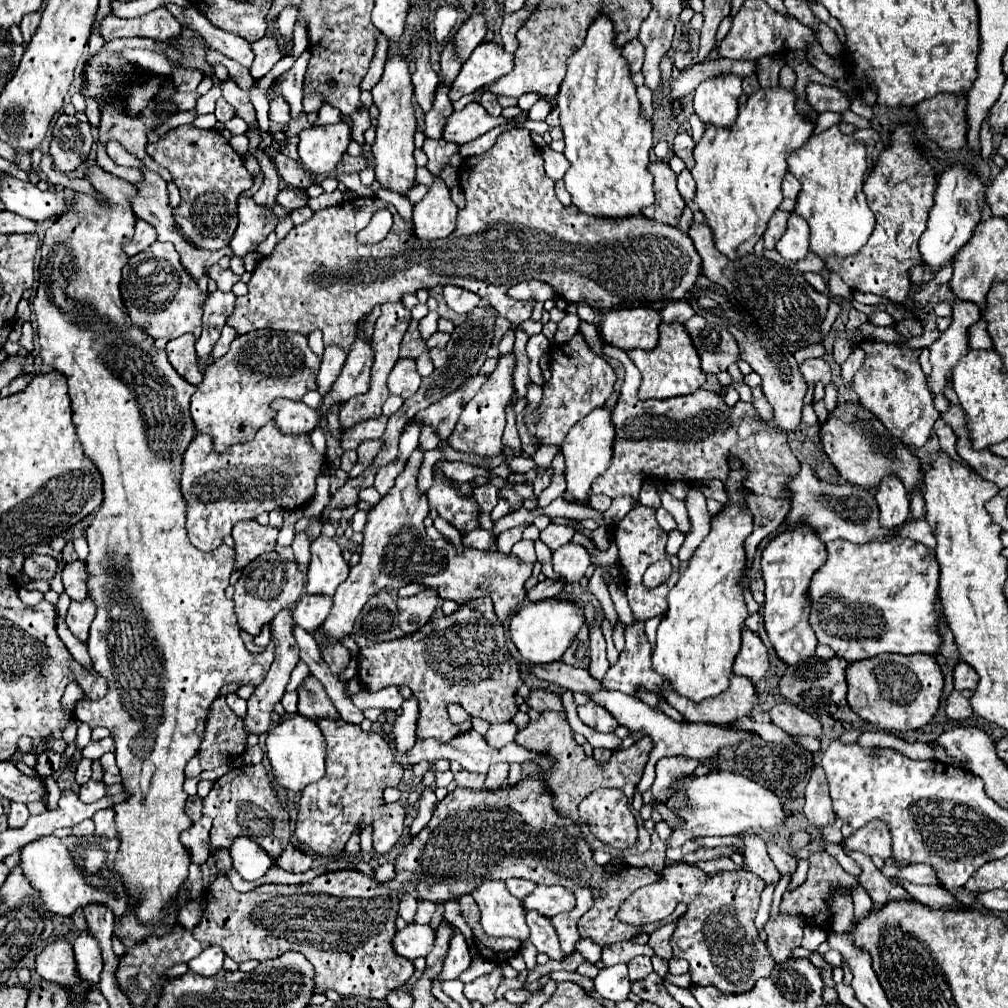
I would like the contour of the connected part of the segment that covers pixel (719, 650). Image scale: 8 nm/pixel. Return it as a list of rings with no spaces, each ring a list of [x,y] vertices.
[[[747,468],[731,470],[729,478],[725,480],[725,492],[729,496],[723,510],[715,516],[711,516],[711,530],[699,544],[699,548],[693,552],[689,560],[689,568],[681,574],[679,582],[673,586],[673,590],[667,594],[669,608],[657,628],[657,644],[653,650],[653,668],[659,672],[665,680],[671,680],[671,686],[677,694],[687,696],[693,702],[701,702],[705,698],[713,698],[727,690],[729,678],[731,678],[731,666],[733,660],[741,648],[741,630],[745,624],[745,618],[749,616],[743,600],[743,586],[741,580],[745,576],[747,568],[747,554],[743,548],[745,538],[753,532],[753,518],[751,512],[745,506],[745,478]]]

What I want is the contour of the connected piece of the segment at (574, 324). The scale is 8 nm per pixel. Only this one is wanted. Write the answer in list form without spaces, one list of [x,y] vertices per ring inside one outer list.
[[[567,312],[567,316],[563,318],[563,322],[559,322],[555,340],[557,340],[557,344],[565,344],[565,342],[569,342],[577,332],[579,332],[579,318],[577,318],[575,312]]]

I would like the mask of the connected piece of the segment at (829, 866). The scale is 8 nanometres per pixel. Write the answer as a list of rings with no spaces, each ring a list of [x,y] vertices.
[[[815,852],[815,854],[809,856],[809,874],[807,874],[805,884],[801,884],[799,888],[783,894],[781,912],[783,914],[801,914],[811,924],[827,930],[831,926],[831,912],[827,910],[827,898],[831,896],[831,892],[835,888],[853,890],[855,884],[857,884],[857,878],[851,876],[851,874],[847,874],[833,856],[829,856],[827,852]]]

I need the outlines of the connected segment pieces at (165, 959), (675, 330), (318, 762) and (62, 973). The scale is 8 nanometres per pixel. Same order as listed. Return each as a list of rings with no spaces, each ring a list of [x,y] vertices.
[[[175,924],[173,930],[169,934],[165,934],[163,938],[149,936],[143,944],[137,944],[121,958],[121,964],[117,970],[119,986],[129,996],[131,1002],[145,1002],[149,998],[147,996],[149,988],[153,988],[153,984],[165,974],[165,970],[169,970],[177,962],[189,962],[191,958],[199,956],[201,950],[203,950],[201,942],[197,942],[189,930],[181,930],[181,926]]]
[[[661,322],[659,326],[659,344],[653,350],[629,350],[627,352],[629,358],[635,362],[635,366],[639,368],[643,380],[639,386],[639,398],[647,400],[647,398],[673,398],[673,396],[685,396],[685,394],[693,394],[695,390],[699,390],[705,384],[705,374],[699,366],[699,356],[697,350],[693,348],[691,336],[687,334],[685,326],[675,322],[675,324],[667,324]]]
[[[291,714],[283,718],[281,724],[271,728],[267,732],[265,750],[277,782],[291,792],[301,792],[305,786],[317,782],[325,774],[325,738],[319,726],[301,714]]]
[[[65,940],[51,942],[43,948],[43,952],[35,958],[35,972],[51,982],[59,982],[67,988],[79,982],[75,972],[75,958],[73,948]]]

